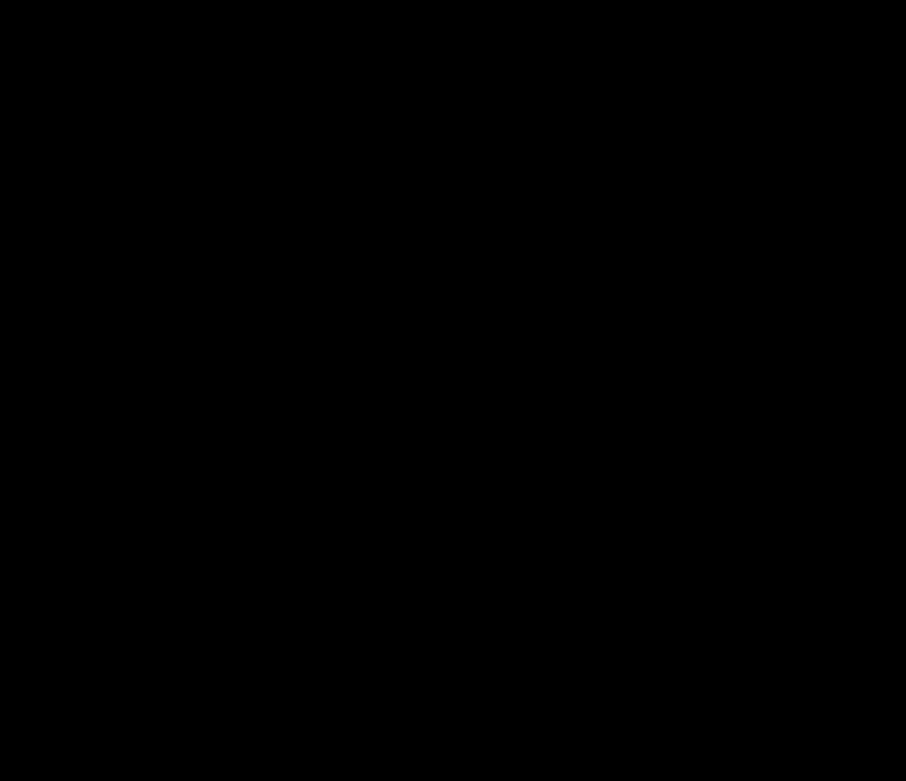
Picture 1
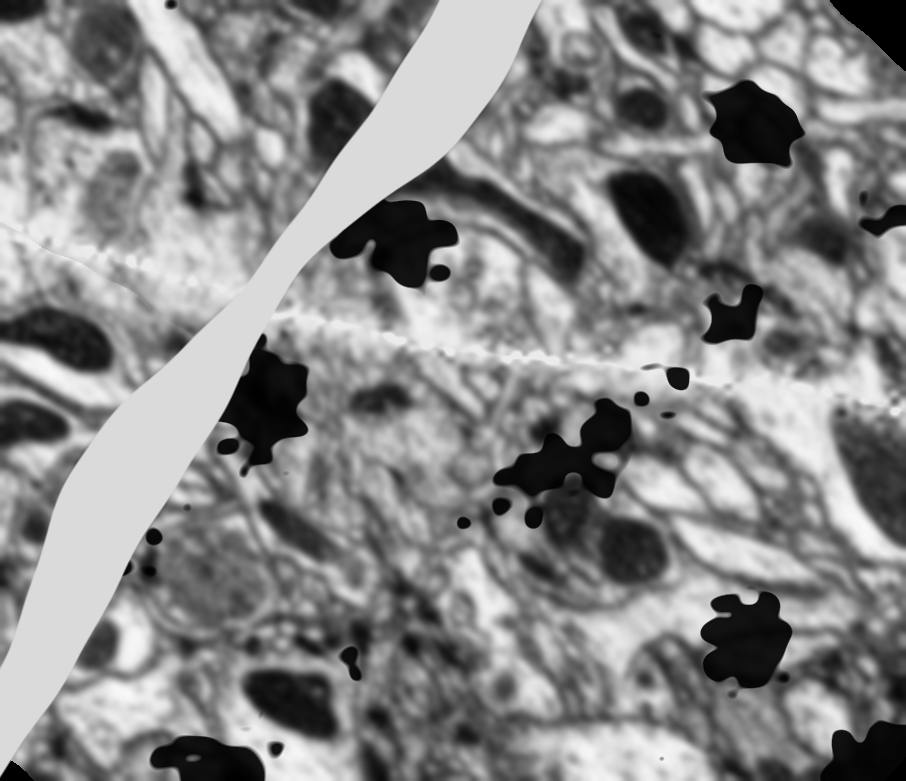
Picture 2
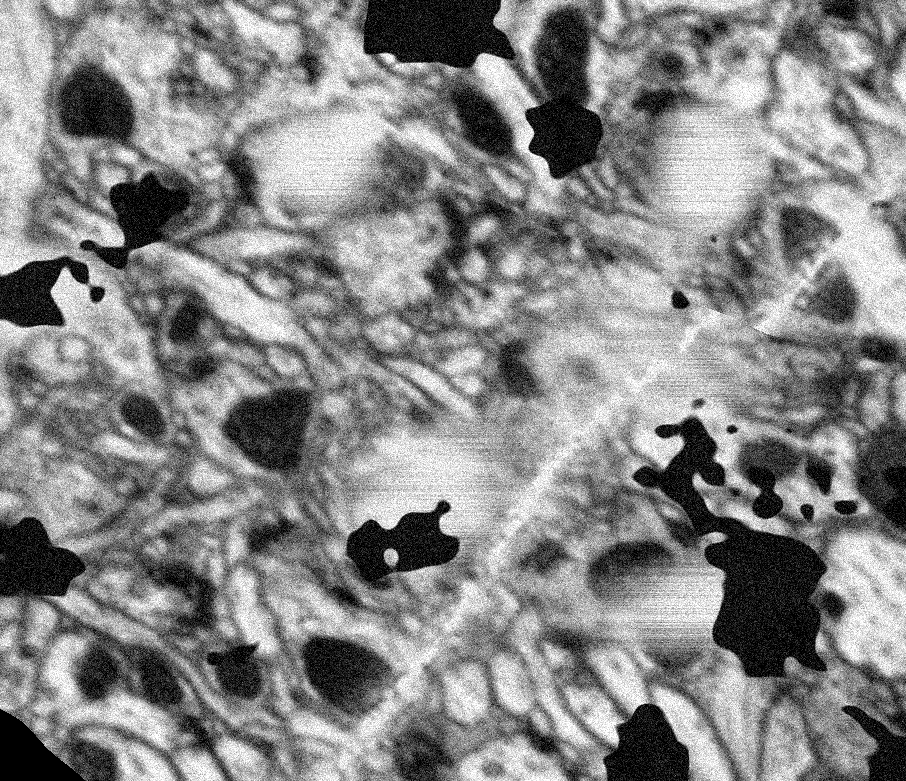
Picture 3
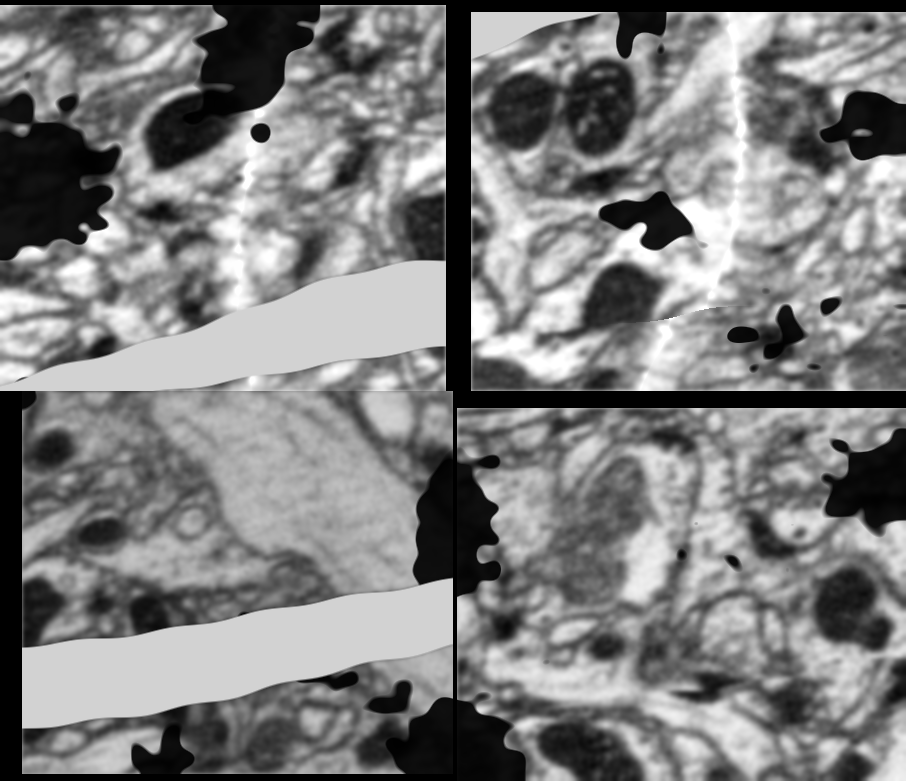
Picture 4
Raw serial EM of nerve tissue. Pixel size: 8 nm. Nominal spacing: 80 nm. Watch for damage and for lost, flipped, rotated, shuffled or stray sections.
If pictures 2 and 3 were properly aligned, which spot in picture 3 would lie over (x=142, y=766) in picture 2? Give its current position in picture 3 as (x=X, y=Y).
(x=867, y=92)

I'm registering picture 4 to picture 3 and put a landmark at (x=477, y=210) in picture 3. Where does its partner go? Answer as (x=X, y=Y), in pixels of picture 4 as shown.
(x=509, y=613)

